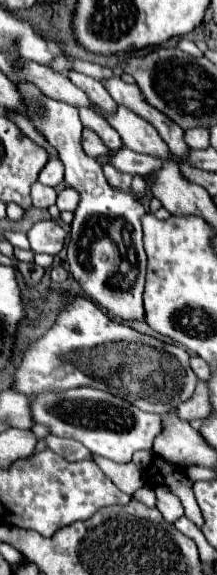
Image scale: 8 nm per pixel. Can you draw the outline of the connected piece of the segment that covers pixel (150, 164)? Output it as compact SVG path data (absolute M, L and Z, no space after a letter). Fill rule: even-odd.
M121 147L119 151L115 151L111 157L109 157L109 163L115 165L119 171L123 173L131 173L131 175L147 175L155 169L161 167L161 161L151 157L151 155L141 155L141 153L135 153L135 151L129 151L125 147Z

